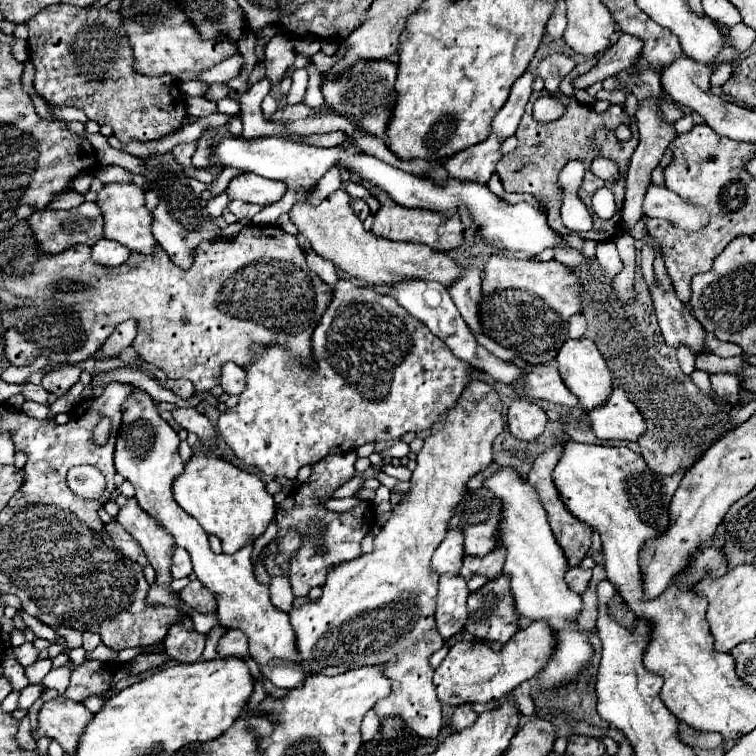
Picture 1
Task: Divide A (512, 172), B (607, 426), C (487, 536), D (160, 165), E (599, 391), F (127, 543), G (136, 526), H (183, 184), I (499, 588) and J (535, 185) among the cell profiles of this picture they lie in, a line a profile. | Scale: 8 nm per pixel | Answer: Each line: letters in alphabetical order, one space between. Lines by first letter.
A J
B
C
D H
E
F
G
I

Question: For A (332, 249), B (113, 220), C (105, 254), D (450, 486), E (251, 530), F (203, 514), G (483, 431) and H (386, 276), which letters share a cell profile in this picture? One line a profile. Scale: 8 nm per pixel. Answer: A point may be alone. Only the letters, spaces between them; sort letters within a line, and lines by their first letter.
A H
B
C
D G
E F

